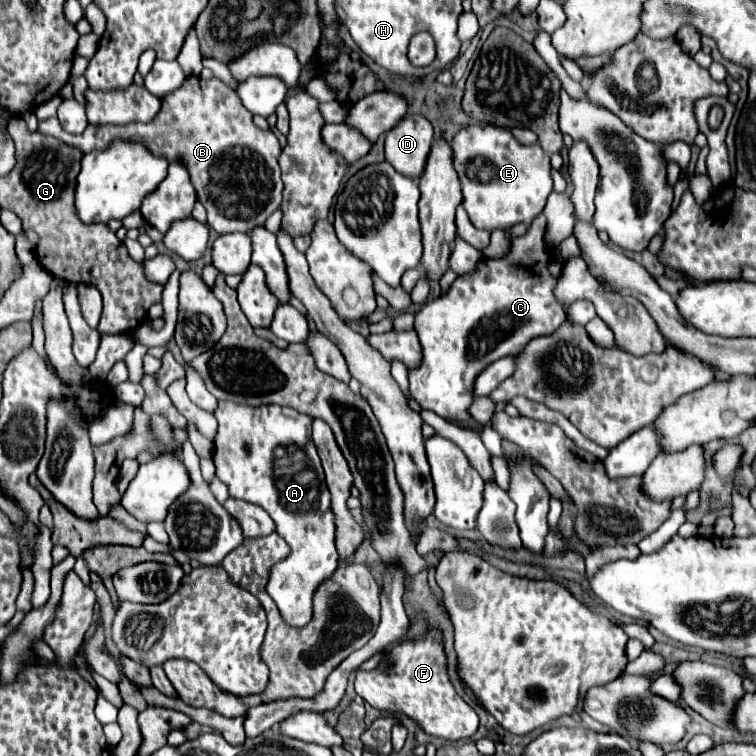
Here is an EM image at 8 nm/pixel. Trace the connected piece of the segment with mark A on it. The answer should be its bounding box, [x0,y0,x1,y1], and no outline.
[213,401,339,625]

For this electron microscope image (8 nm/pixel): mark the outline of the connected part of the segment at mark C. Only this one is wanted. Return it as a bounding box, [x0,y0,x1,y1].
[409,215,567,427]

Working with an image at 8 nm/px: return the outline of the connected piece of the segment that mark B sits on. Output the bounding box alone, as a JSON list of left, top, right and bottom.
[39,75,283,235]

